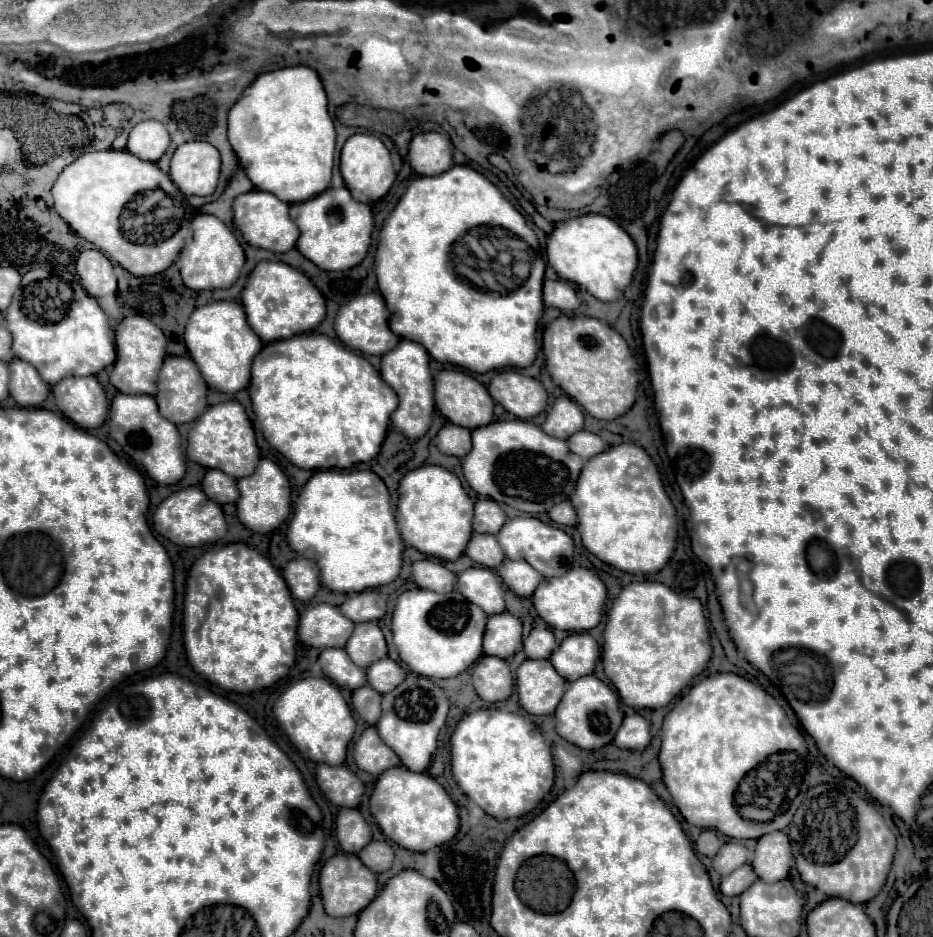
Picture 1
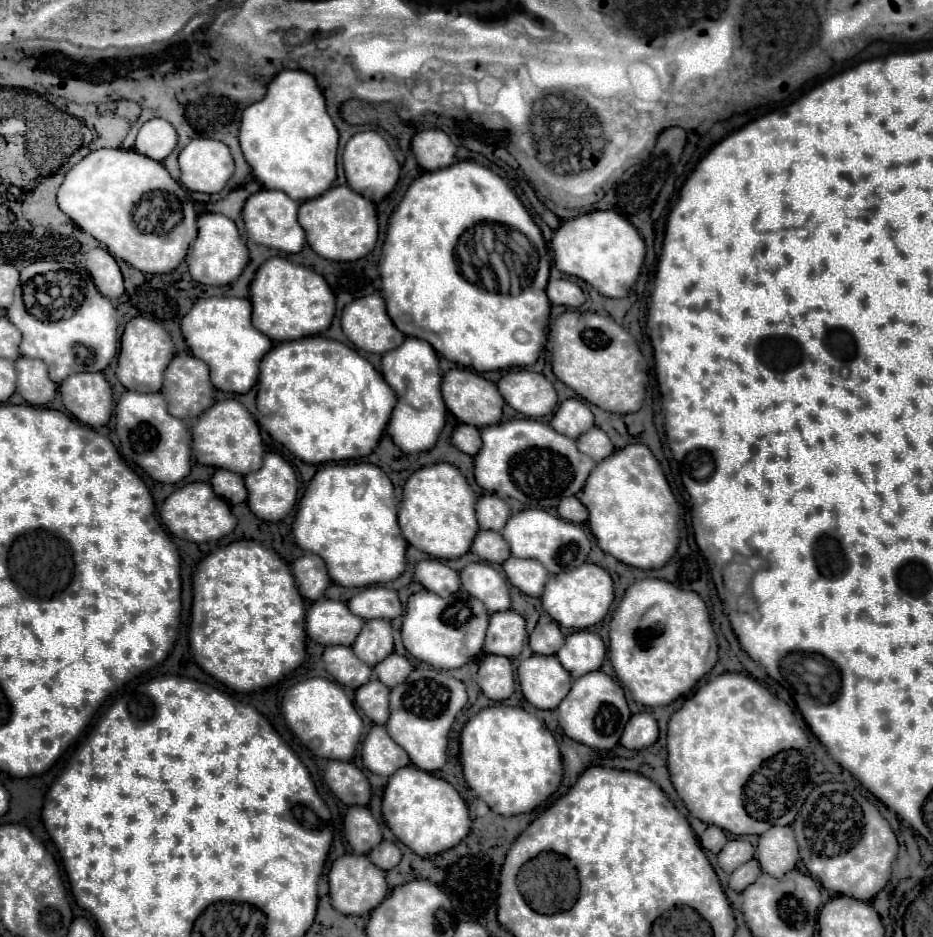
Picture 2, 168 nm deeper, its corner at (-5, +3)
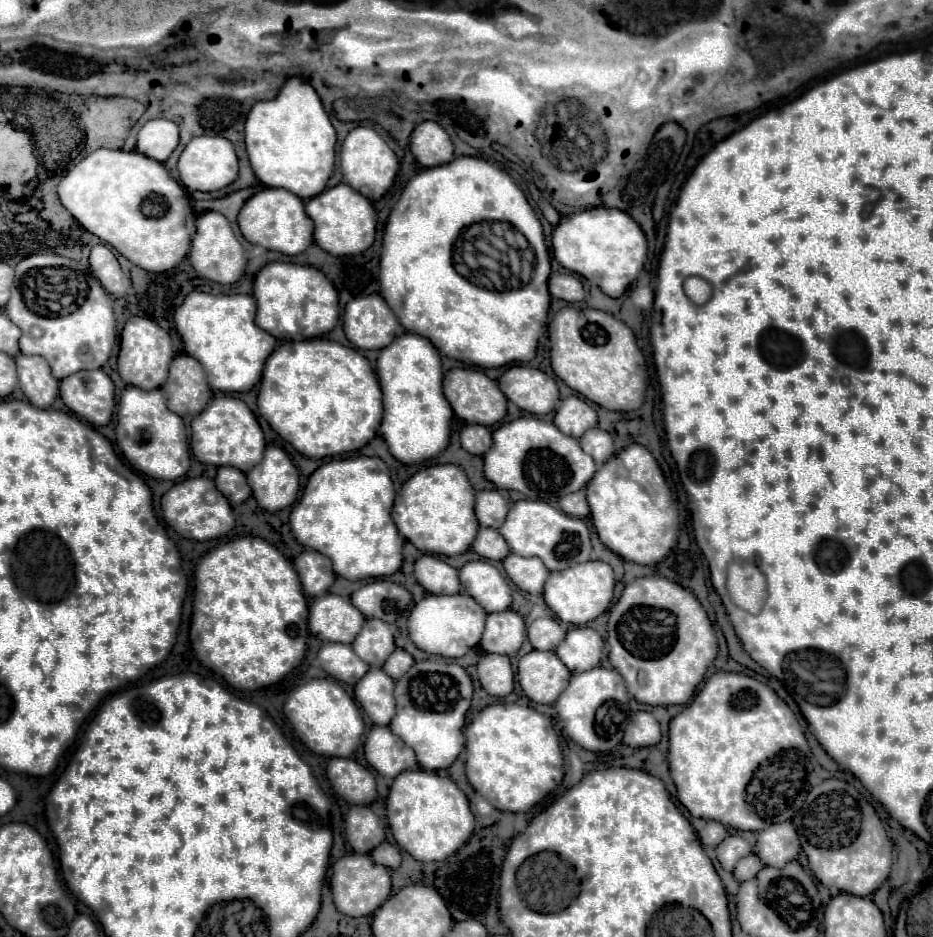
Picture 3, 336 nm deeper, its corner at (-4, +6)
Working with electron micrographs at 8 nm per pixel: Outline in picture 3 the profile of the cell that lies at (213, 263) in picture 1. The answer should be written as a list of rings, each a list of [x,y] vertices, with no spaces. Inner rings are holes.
[[[205,212],[197,218],[197,232],[195,238],[191,242],[191,254],[189,260],[193,264],[193,268],[203,276],[209,278],[213,282],[219,284],[233,284],[243,276],[247,258],[243,252],[243,246],[239,244],[239,240],[235,238],[227,218],[219,212]]]

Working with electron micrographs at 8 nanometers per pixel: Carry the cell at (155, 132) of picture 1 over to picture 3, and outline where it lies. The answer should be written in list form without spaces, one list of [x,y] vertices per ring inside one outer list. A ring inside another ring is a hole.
[[[149,120],[141,126],[137,136],[137,152],[165,162],[179,144],[179,128],[171,120]]]

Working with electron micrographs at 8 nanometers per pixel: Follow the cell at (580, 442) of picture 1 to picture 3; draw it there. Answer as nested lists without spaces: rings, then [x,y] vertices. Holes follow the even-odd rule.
[[[593,428],[593,430],[587,430],[581,438],[579,438],[579,444],[581,448],[597,462],[597,464],[603,464],[605,460],[609,460],[615,452],[615,446],[613,446],[613,438],[609,436],[609,432],[601,430],[601,428]]]

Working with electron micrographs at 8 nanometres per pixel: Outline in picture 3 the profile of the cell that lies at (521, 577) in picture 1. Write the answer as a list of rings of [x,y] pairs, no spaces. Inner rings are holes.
[[[509,554],[503,560],[503,566],[517,588],[529,594],[543,594],[543,584],[549,576],[549,570],[539,558],[523,558],[517,554]]]

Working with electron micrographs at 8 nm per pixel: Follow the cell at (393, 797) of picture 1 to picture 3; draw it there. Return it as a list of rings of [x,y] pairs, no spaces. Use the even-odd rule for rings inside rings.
[[[421,768],[401,772],[395,778],[387,798],[387,820],[395,842],[421,862],[441,862],[453,856],[475,828],[469,800],[457,784],[447,776]]]

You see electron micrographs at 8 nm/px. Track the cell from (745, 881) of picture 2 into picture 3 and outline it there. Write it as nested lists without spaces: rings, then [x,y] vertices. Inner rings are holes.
[[[749,854],[749,856],[745,856],[745,858],[741,858],[741,860],[737,862],[733,874],[735,874],[735,878],[737,878],[739,882],[745,882],[745,880],[755,878],[761,868],[763,868],[763,864],[761,864],[761,860],[757,858],[757,854]]]

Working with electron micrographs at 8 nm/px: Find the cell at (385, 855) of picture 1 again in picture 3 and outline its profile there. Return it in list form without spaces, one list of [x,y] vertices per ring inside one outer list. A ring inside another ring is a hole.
[[[383,842],[379,844],[373,852],[371,852],[373,860],[381,866],[387,866],[387,868],[397,868],[401,864],[401,852],[397,846],[389,844],[389,842]]]

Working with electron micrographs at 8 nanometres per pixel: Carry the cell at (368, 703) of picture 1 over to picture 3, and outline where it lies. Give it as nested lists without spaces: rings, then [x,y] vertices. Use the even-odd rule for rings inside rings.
[[[371,668],[355,686],[355,700],[373,724],[387,726],[395,714],[395,682],[381,668]]]

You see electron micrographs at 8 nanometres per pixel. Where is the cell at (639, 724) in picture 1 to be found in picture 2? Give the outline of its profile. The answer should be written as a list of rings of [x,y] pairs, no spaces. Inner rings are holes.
[[[636,713],[626,723],[622,733],[622,745],[626,749],[646,749],[658,739],[658,725],[650,713]]]

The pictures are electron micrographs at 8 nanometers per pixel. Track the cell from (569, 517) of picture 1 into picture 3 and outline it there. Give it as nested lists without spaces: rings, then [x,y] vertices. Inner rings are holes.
[[[585,490],[567,494],[565,498],[559,500],[559,506],[569,516],[575,516],[575,518],[589,516],[589,504],[587,504],[587,498],[585,498]]]

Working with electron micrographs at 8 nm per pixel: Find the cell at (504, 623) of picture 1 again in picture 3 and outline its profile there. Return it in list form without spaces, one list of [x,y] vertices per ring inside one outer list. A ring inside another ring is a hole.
[[[505,610],[497,614],[487,614],[485,632],[481,638],[481,648],[485,652],[513,656],[523,646],[523,640],[525,640],[525,624],[517,612]]]

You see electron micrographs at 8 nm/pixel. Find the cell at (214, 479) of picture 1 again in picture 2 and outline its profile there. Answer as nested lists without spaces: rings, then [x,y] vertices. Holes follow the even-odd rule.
[[[218,469],[212,477],[212,489],[218,497],[226,499],[230,505],[238,505],[246,501],[246,487],[242,475],[230,473],[226,469]]]

